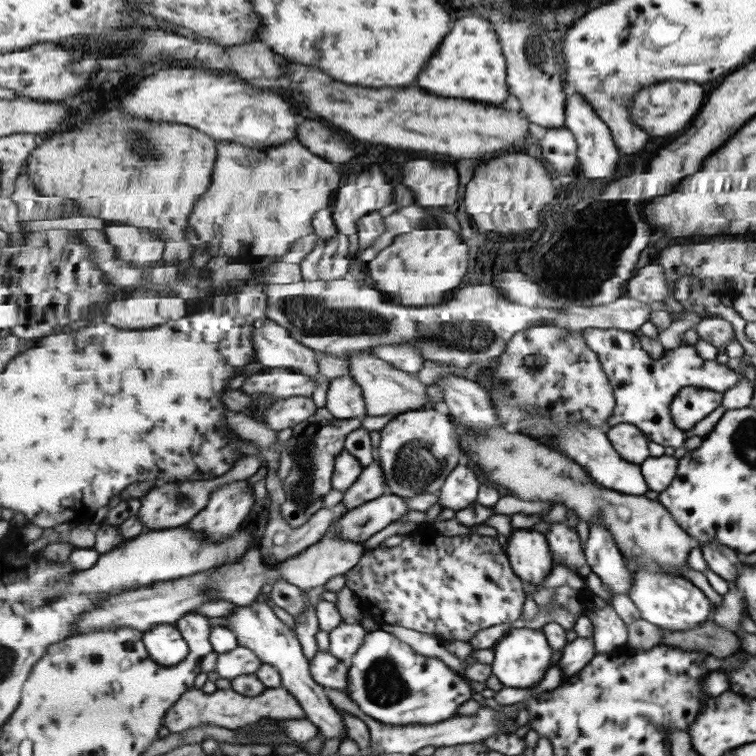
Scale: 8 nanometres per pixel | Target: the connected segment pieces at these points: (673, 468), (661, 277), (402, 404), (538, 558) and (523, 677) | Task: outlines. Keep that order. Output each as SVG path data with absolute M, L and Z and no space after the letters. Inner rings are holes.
M664 455L655 458L649 456L641 464L642 472L648 481L649 488L659 493L667 490L667 486L671 486L673 478L677 474L678 466L679 459L672 455L668 459Z
M652 261L639 268L629 280L626 292L630 298L649 305L667 301L672 290L665 275L665 267Z
M361 350L353 353L351 358L351 376L361 385L367 401L367 414L371 416L383 416L383 414L403 414L413 409L423 407L441 407L429 400L427 388L417 378L417 374L411 374L393 367L389 361L373 356L369 350Z
M532 529L512 530L507 553L517 576L531 586L539 586L556 566L547 536Z
M533 628L513 629L509 635L501 638L493 650L495 661L494 664L490 665L491 673L493 676L497 676L505 687L529 688L533 684L539 684L554 666L555 646L549 643L545 633Z

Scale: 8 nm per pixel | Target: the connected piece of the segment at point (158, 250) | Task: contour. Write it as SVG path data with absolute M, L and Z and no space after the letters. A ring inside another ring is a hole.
M108 224L103 232L116 248L117 256L140 269L162 263L165 240L157 238L149 228L137 228L127 224Z

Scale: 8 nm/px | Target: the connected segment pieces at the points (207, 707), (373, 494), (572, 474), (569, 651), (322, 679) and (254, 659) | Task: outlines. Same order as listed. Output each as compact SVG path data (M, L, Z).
M281 686L276 689L267 688L263 695L249 698L236 692L233 688L228 690L217 689L212 694L205 694L200 688L191 687L190 690L168 711L164 726L173 734L185 732L199 726L221 726L232 730L243 728L247 724L255 724L261 718L276 720L307 719L306 711L301 707L297 698L289 693L287 688Z
M375 460L365 467L357 482L347 491L343 492L342 502L347 505L347 511L357 508L365 503L390 494L387 492L387 479L381 467L381 461Z
M453 416L453 421L455 421L457 433L462 439L463 452L471 453L473 459L479 463L479 467L485 471L485 475L489 479L501 483L501 487L505 485L513 496L531 501L553 500L555 504L559 502L567 510L575 512L579 516L579 520L585 521L588 525L599 521L613 533L617 547L621 549L625 559L632 559L635 562L636 570L684 576L680 569L691 568L687 563L687 558L696 545L697 539L693 538L680 524L677 524L676 517L660 500L651 500L645 495L630 495L608 489L595 481L588 470L577 461L554 451L548 445L542 445L528 435L510 433L503 426L493 426L491 430L485 430L485 432L473 432L473 430L469 432L455 416Z
M577 637L564 648L559 664L569 678L586 668L597 656L594 638Z
M319 650L310 661L310 672L317 684L342 691L349 697L349 664L339 661L330 651Z
M240 645L233 651L218 654L216 673L222 679L237 679L245 674L256 674L263 662L256 652Z

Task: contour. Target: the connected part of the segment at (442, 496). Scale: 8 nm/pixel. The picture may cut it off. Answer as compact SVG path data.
M457 465L439 492L439 506L460 511L471 506L481 490L481 482L473 468Z

